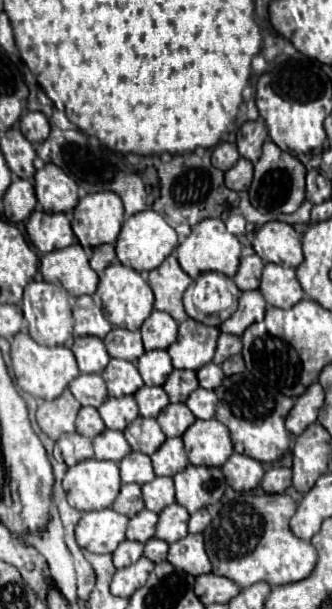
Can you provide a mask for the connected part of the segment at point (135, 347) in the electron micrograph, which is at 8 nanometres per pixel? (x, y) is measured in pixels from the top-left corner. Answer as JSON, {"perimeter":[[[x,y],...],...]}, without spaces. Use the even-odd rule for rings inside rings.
{"perimeter":[[[113,328],[105,336],[105,348],[111,358],[127,358],[129,362],[135,362],[145,352],[139,330],[127,328]]]}

